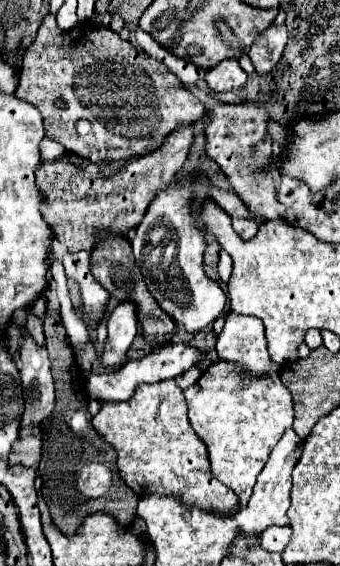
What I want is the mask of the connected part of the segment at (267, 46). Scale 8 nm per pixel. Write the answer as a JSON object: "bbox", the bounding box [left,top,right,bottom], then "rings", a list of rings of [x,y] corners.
{"bbox":[248,24,288,74],"rings":[[[284,24],[270,26],[256,38],[248,56],[252,58],[252,64],[258,74],[268,74],[276,66],[276,62],[280,60],[284,48],[286,48],[286,40],[288,40],[288,32],[286,32]]]}

